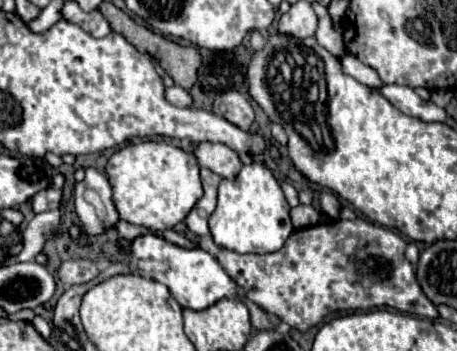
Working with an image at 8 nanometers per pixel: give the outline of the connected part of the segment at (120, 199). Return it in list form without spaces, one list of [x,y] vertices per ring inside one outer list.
[[[144,141],[116,151],[106,163],[106,175],[112,185],[114,205],[120,219],[142,225],[150,231],[166,231],[180,223],[202,197],[198,177],[200,165],[192,153],[186,153],[164,141]]]

